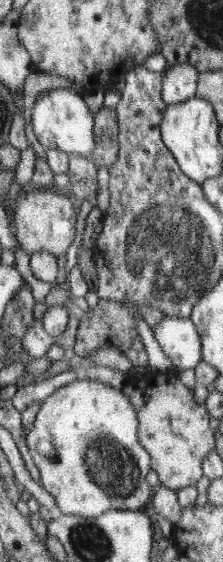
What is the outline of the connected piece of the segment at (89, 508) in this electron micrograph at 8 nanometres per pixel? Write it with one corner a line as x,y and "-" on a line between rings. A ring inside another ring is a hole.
79,377
75,382
55,390
41,401
33,428
25,439
31,457
40,471
41,485
55,499
57,514
98,517
109,510
137,511
141,509
151,489
145,475
151,471
147,451
137,441
137,417
127,395
113,386

